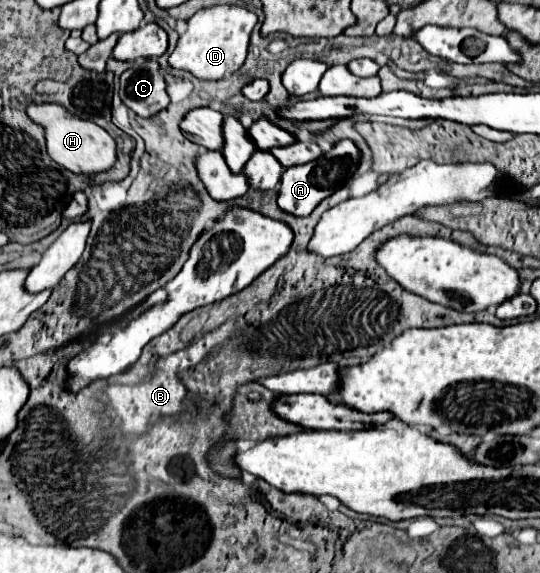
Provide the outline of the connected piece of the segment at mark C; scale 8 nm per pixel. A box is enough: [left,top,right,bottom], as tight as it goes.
[120,59,168,117]

